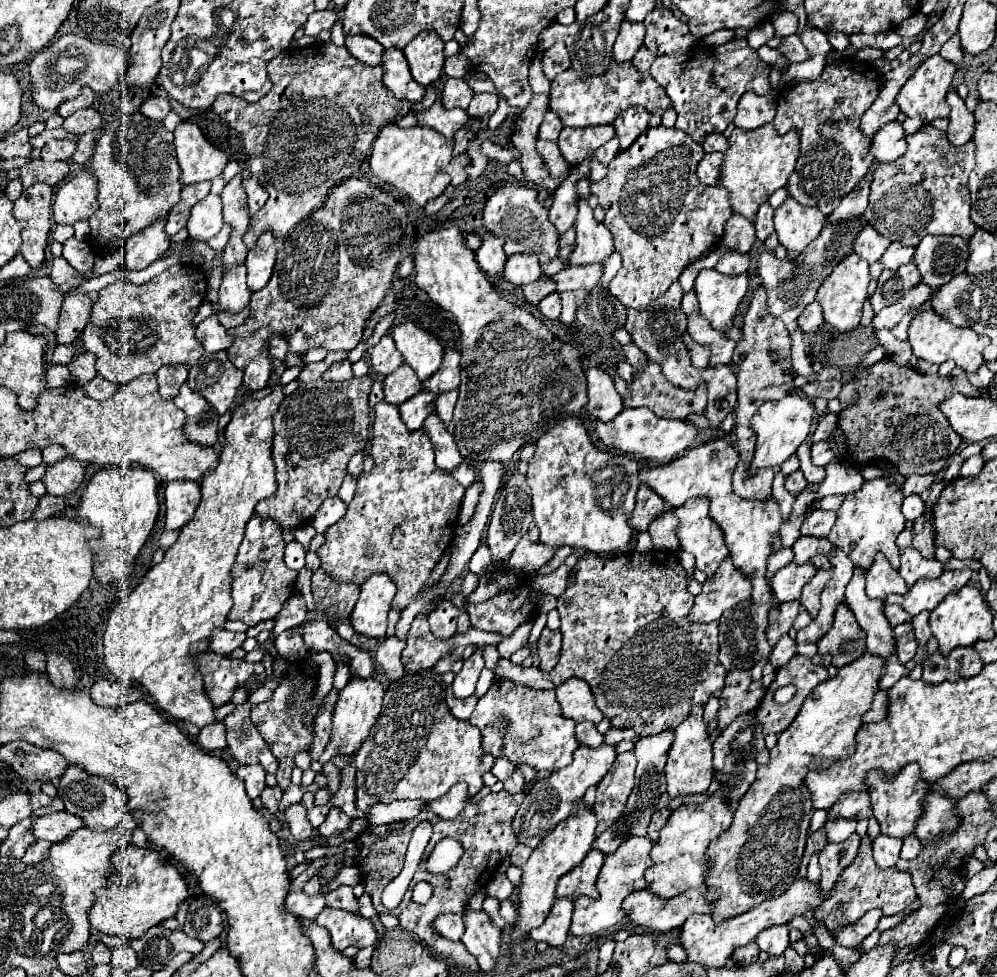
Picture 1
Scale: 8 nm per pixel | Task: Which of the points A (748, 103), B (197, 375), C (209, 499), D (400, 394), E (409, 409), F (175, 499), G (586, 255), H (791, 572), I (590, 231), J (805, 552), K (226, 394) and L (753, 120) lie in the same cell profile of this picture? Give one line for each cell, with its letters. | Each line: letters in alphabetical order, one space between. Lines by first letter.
A L
B K
C
D
E
F
G I
H
J

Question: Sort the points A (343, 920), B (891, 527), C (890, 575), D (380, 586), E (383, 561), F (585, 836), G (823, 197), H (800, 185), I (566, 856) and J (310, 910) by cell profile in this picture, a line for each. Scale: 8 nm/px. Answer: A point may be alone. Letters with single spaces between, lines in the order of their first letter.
A
B
C
D
E
F I
G H
J

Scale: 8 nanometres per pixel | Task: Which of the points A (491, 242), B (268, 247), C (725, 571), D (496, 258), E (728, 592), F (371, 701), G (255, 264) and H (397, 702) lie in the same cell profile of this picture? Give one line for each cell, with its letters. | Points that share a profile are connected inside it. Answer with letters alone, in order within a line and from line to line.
A D
B G
C E
F
H

